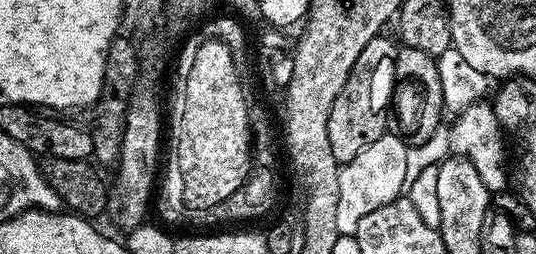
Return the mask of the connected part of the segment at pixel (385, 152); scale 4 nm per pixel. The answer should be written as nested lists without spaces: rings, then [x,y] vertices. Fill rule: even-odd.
[[[387,133],[367,145],[359,157],[344,164],[339,173],[339,205],[335,221],[339,225],[341,235],[356,235],[359,221],[367,217],[367,213],[375,213],[379,205],[387,205],[391,201],[402,198],[403,181],[407,172],[407,153],[409,148],[396,133]]]

